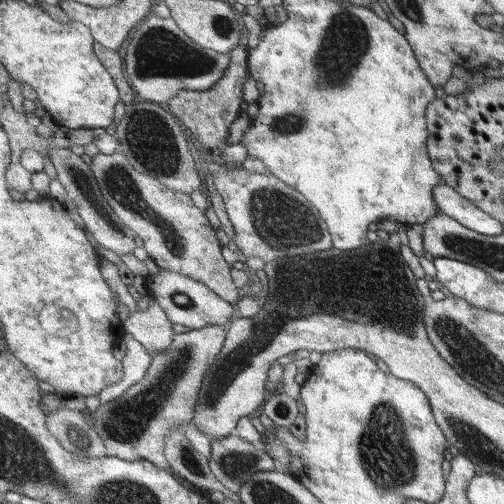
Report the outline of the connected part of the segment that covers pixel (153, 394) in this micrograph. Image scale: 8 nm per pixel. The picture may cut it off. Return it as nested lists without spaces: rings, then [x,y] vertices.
[[[211,325],[203,329],[175,334],[173,344],[155,354],[145,378],[133,384],[121,398],[101,403],[93,415],[95,430],[115,456],[129,462],[148,461],[161,470],[171,471],[166,457],[166,437],[173,431],[192,425],[199,391],[207,371],[215,364],[226,344],[228,326]]]

